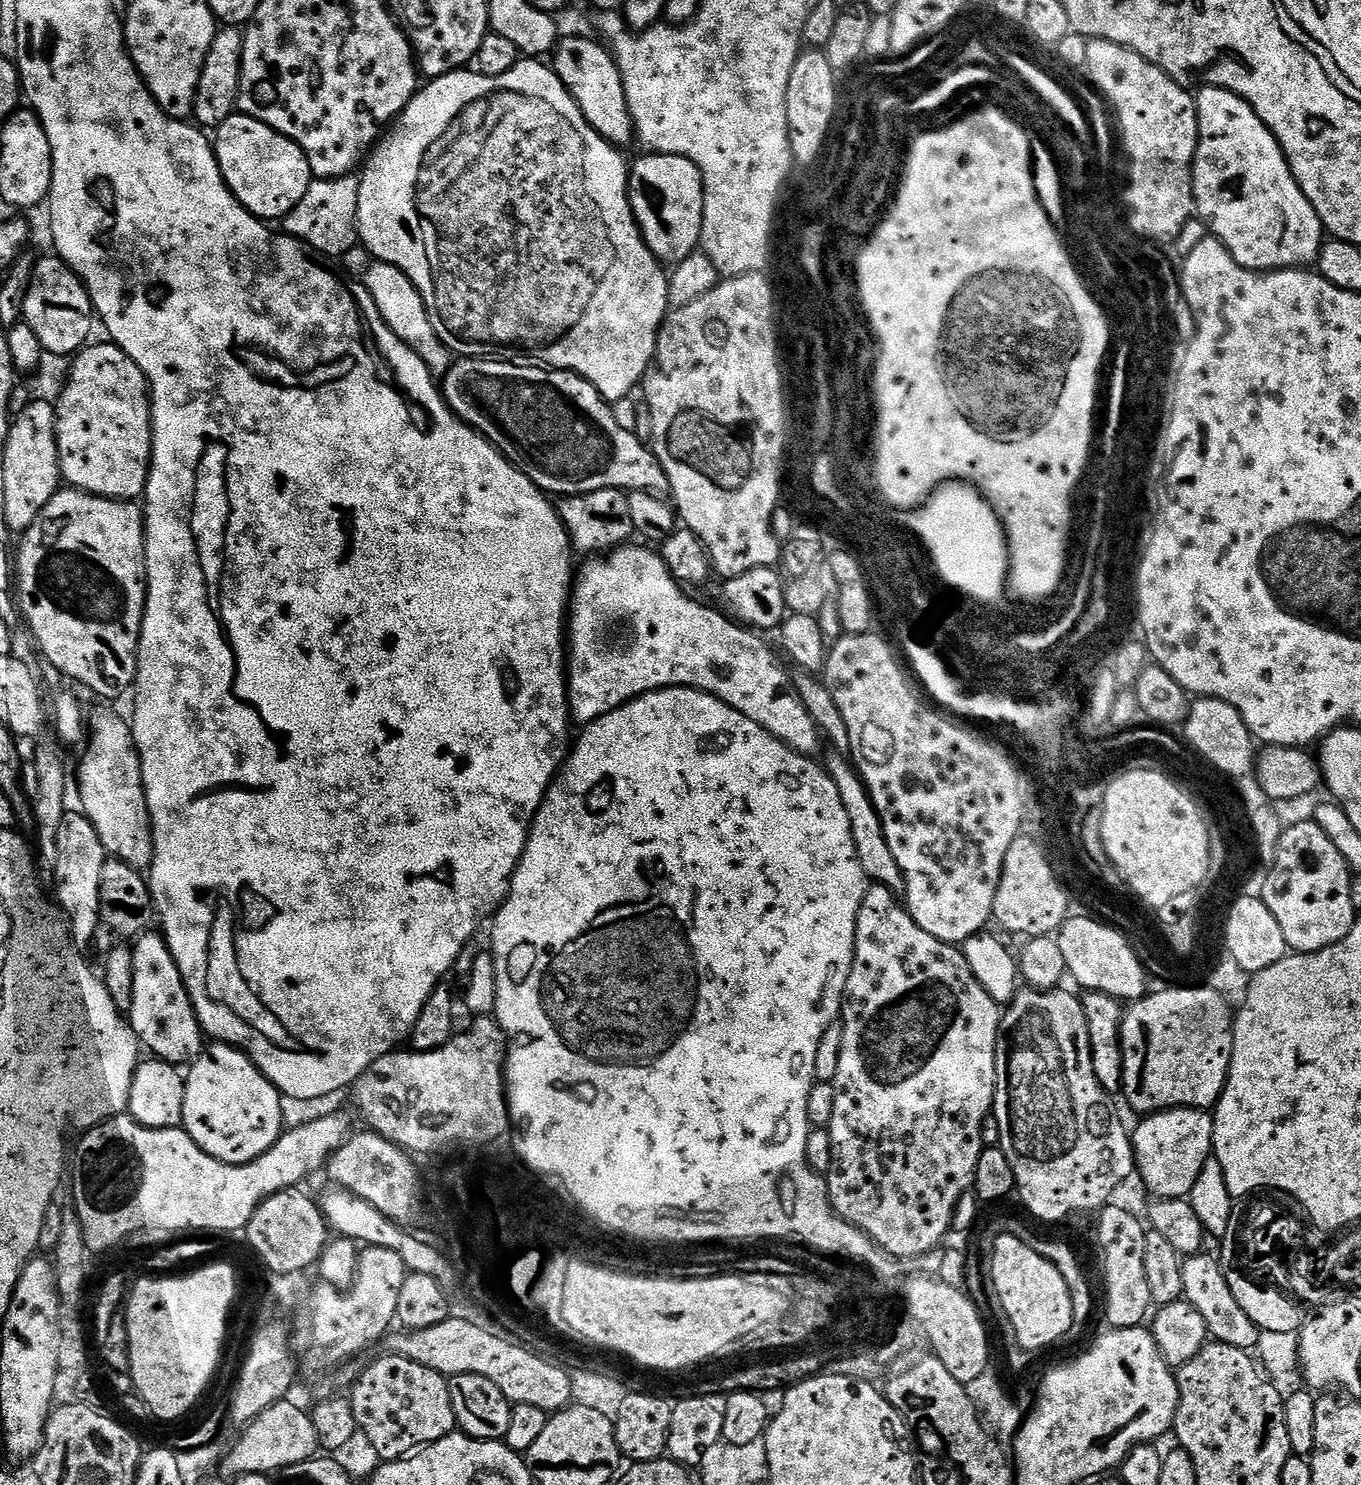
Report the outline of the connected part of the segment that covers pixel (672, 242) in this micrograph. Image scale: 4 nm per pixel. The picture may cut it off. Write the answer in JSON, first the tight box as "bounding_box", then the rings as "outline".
{"bounding_box":[628,154,704,266],"outline":[[[644,154],[641,157],[637,164],[631,165],[628,173],[628,200],[632,204],[636,225],[640,228],[648,249],[661,264],[675,266],[700,248],[704,213],[704,180],[700,176],[698,166],[694,166],[694,162],[681,156]]]}

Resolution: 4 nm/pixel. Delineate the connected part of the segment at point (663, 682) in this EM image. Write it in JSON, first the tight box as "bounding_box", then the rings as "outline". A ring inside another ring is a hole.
{"bounding_box":[566,542,822,756],"outline":[[[629,542],[621,547],[612,549],[607,554],[597,555],[595,558],[588,558],[583,561],[585,564],[579,565],[574,576],[572,594],[570,597],[570,611],[566,617],[566,677],[568,688],[568,711],[573,721],[581,720],[581,725],[587,726],[600,716],[606,715],[610,710],[630,702],[635,696],[642,696],[645,692],[657,692],[663,688],[697,688],[700,692],[708,692],[711,696],[718,697],[722,702],[726,702],[738,714],[746,714],[750,722],[758,722],[762,730],[769,732],[774,738],[778,738],[787,748],[792,748],[804,756],[812,756],[821,751],[822,733],[817,728],[814,718],[807,712],[802,699],[798,696],[793,684],[793,677],[780,665],[781,657],[772,653],[772,648],[755,631],[741,626],[735,619],[729,618],[723,611],[715,607],[707,608],[704,604],[699,604],[696,600],[691,600],[687,596],[681,583],[672,577],[666,562],[661,553],[648,548],[639,548],[636,542]]]}

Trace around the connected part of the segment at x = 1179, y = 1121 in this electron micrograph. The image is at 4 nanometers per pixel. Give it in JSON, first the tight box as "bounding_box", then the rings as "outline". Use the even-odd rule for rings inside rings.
{"bounding_box":[1131,1108,1217,1200],"outline":[[[1168,1108],[1165,1112],[1145,1115],[1135,1129],[1131,1129],[1132,1155],[1136,1157],[1135,1171],[1140,1172],[1142,1182],[1153,1197],[1161,1200],[1185,1199],[1194,1190],[1194,1181],[1202,1174],[1202,1166],[1213,1155],[1212,1140],[1217,1136],[1216,1121],[1211,1111],[1202,1108]]]}

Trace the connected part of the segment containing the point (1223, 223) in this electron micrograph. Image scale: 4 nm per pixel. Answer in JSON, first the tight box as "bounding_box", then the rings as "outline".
{"bounding_box":[1192,86,1326,272],"outline":[[[1204,86],[1195,93],[1195,98],[1196,113],[1200,123],[1200,141],[1196,147],[1196,161],[1192,163],[1192,198],[1195,215],[1203,220],[1207,231],[1226,246],[1226,250],[1234,258],[1234,262],[1238,262],[1238,266],[1248,268],[1252,272],[1279,272],[1281,268],[1304,268],[1315,265],[1317,258],[1320,257],[1320,248],[1326,239],[1324,223],[1318,218],[1318,214],[1306,198],[1306,194],[1302,194],[1300,182],[1294,178],[1288,165],[1288,159],[1285,158],[1284,151],[1280,149],[1280,143],[1276,141],[1275,134],[1265,126],[1262,118],[1258,118],[1258,114],[1244,99],[1236,96],[1230,90]]]}

